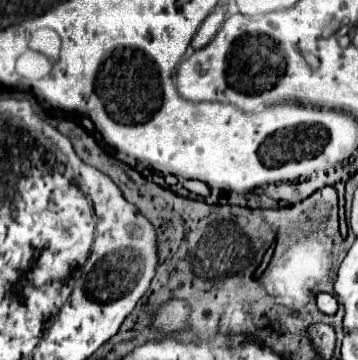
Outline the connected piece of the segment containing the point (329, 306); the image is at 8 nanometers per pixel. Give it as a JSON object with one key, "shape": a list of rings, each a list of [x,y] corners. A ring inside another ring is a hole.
{"shape":[[[318,293],[316,301],[318,301],[318,309],[320,309],[322,313],[326,313],[326,315],[334,315],[334,313],[338,311],[338,301],[336,301],[336,297],[334,297],[334,295]]]}

